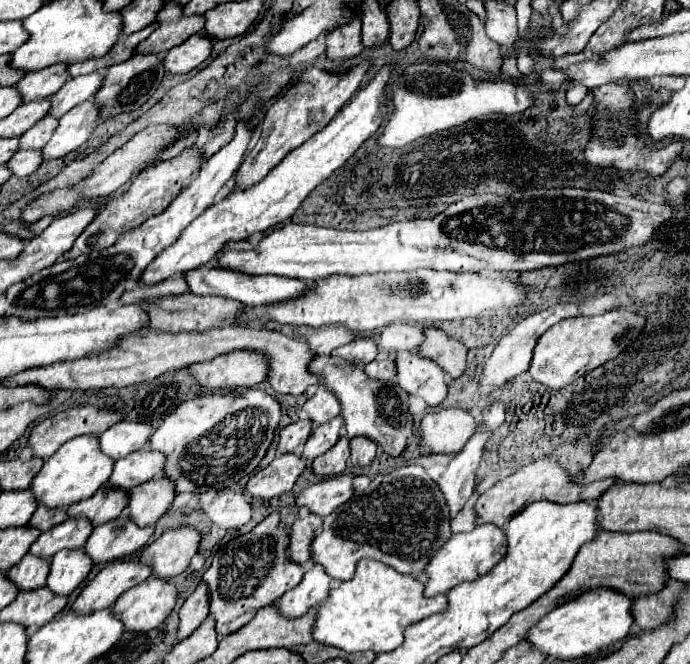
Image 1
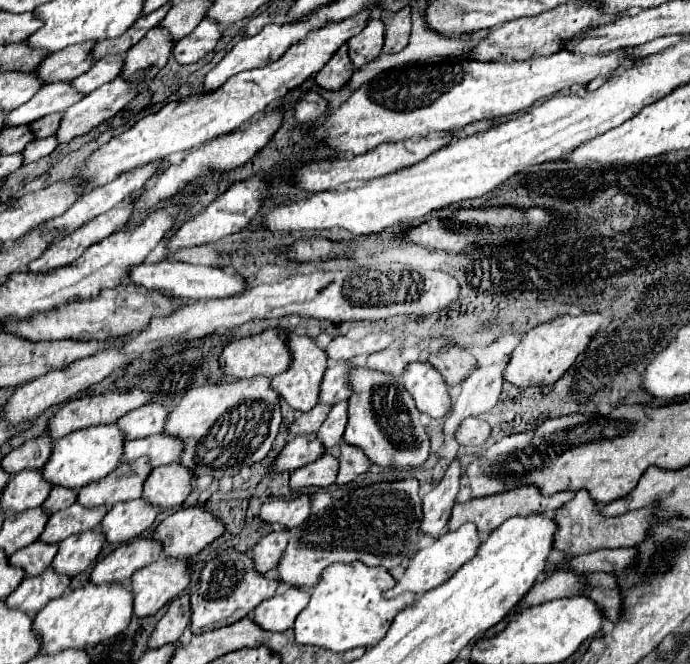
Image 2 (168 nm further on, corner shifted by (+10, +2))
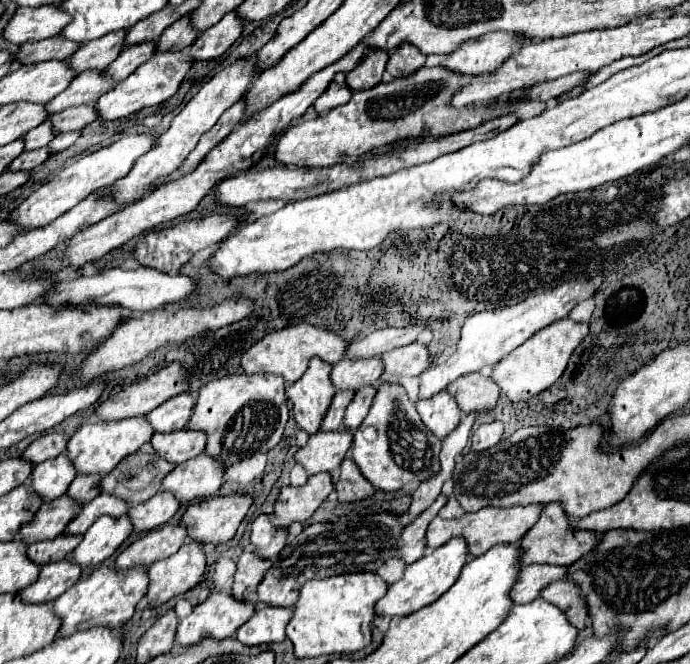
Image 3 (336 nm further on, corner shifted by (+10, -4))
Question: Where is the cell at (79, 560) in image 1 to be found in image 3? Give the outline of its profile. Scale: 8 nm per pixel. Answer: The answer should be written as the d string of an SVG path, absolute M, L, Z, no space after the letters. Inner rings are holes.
M129 515L99 517L85 533L79 547L71 553L73 563L81 563L81 567L93 567L109 559L119 545L133 533L133 523L129 523Z

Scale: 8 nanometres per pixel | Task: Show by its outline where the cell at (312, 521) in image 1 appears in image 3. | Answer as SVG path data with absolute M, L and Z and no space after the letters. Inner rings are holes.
M253 551L241 553L241 557L237 561L233 585L231 585L231 595L239 601L241 599L243 601L255 601L257 585L261 583L267 567L271 567L271 563L259 559Z

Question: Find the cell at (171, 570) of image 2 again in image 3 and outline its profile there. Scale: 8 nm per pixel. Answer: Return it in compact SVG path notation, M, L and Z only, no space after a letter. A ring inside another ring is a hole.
M189 541L175 555L153 563L149 567L149 605L157 607L171 597L187 593L189 589L199 585L203 581L205 567L205 545L197 541Z

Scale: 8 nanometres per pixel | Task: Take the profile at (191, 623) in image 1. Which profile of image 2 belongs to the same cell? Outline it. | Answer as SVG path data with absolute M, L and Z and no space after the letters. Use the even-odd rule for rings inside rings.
M179 595L169 603L167 613L163 615L163 619L157 623L151 639L149 639L149 647L161 647L165 643L175 643L181 633L185 631L185 627L189 625L189 617L191 617L191 605L189 605L189 595Z

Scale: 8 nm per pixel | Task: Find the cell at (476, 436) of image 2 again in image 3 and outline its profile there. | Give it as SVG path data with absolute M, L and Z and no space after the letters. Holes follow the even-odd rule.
M493 421L493 423L481 425L481 427L473 433L471 449L473 449L473 451L489 449L489 447L493 447L493 445L497 445L497 443L501 441L501 435L503 435L503 423L501 423L501 421Z

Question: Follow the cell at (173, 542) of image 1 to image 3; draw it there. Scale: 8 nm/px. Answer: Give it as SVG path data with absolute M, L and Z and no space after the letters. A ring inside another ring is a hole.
M217 495L213 499L203 499L193 503L185 515L183 523L189 529L189 539L219 545L233 539L239 523L245 519L253 503L251 495Z

